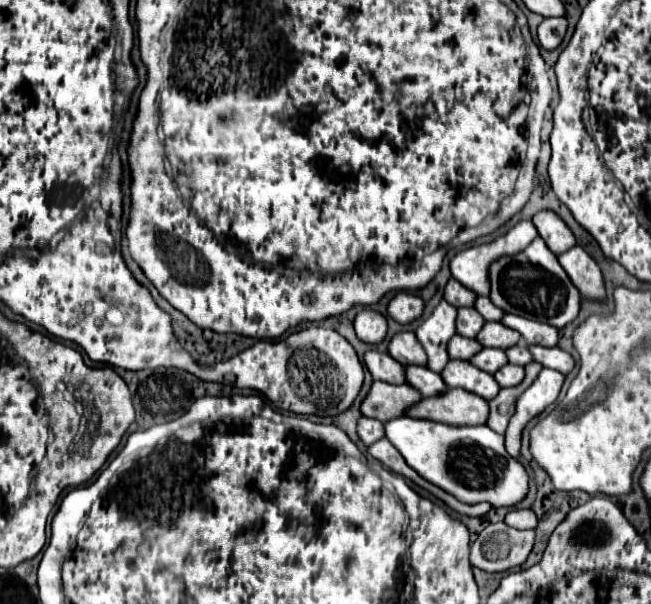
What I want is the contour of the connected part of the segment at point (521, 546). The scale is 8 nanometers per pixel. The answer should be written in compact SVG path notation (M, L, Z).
M491 523L471 543L471 565L489 573L523 565L533 539L533 531L519 531L505 523Z

